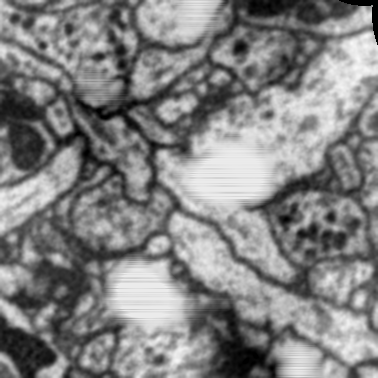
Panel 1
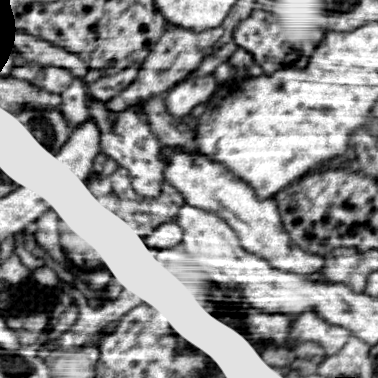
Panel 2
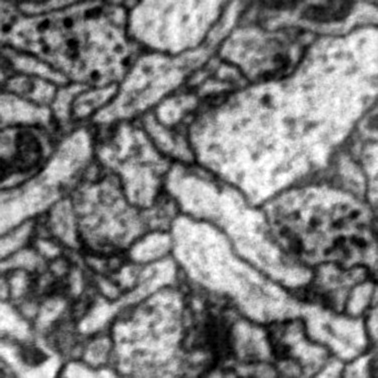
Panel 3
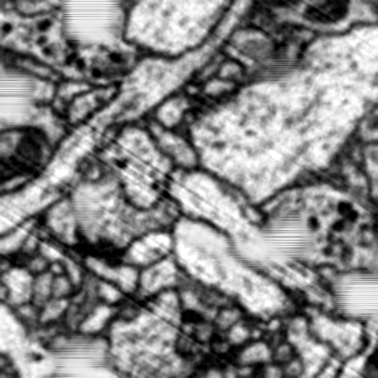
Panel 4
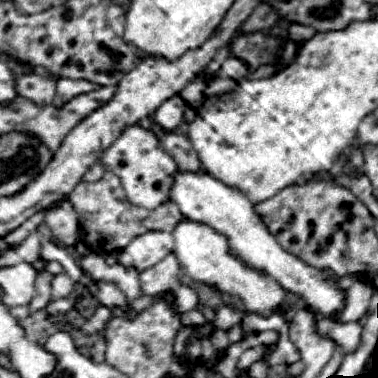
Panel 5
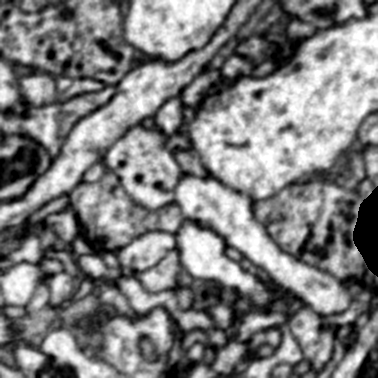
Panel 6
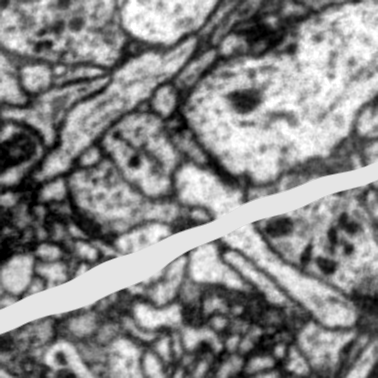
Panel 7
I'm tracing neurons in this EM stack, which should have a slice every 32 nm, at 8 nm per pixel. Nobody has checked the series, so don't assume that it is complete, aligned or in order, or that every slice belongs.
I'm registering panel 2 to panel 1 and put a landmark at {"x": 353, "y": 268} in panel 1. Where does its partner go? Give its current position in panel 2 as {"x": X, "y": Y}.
{"x": 368, "y": 255}

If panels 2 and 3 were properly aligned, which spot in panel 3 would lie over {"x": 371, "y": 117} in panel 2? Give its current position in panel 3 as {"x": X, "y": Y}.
{"x": 354, "y": 132}

